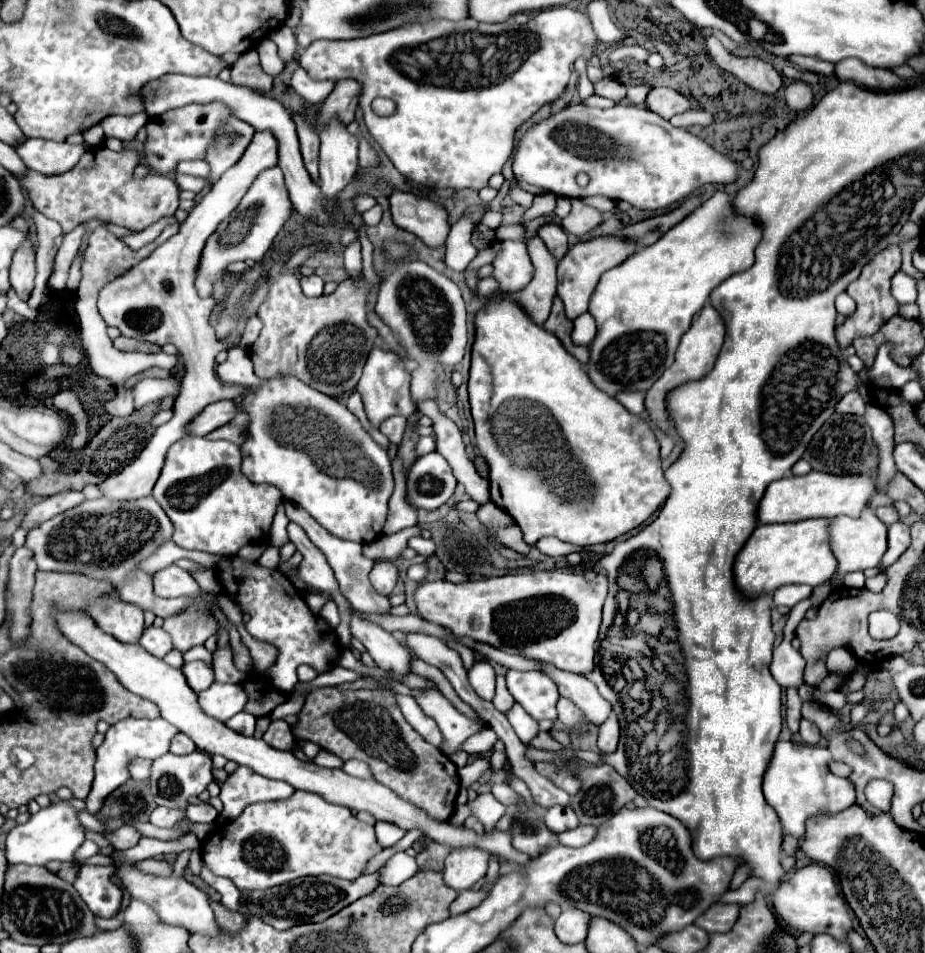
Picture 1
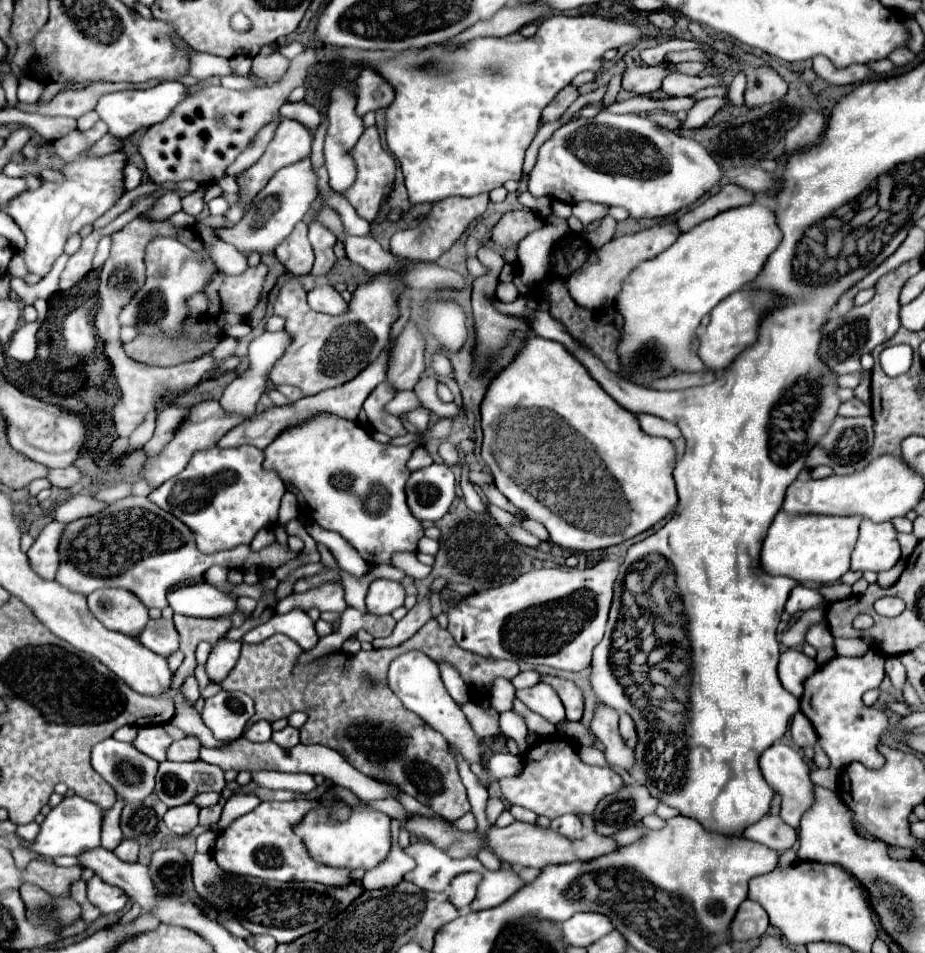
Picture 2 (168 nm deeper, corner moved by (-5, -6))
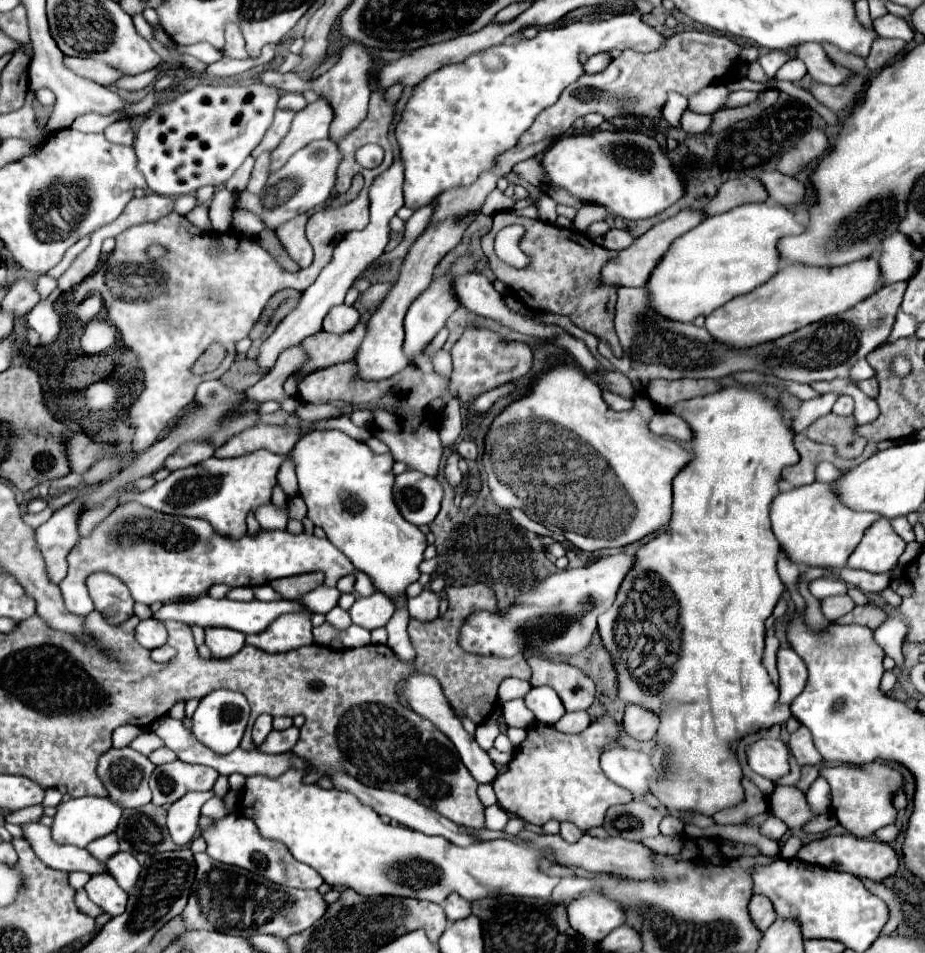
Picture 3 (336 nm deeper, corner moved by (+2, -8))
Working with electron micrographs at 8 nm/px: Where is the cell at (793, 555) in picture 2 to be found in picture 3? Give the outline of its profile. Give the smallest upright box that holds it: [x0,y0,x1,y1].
[771,482,879,568]

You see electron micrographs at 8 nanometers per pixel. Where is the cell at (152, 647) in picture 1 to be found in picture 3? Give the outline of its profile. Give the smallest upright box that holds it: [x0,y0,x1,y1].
[135,618,167,650]

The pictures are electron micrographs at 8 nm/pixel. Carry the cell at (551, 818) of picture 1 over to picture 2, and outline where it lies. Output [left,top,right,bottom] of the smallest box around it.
[550,814,584,838]

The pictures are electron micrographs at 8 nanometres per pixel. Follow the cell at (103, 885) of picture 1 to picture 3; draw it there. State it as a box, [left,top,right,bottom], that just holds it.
[85,874,127,916]

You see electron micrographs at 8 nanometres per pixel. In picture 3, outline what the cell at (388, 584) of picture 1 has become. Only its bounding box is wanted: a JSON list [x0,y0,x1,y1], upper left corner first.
[349,590,395,630]

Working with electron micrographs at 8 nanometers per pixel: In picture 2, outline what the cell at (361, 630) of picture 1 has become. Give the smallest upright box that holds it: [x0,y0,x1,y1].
[388,652,484,762]

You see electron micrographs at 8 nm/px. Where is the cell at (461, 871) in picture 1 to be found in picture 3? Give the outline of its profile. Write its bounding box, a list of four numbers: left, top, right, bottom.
[443,894,471,922]

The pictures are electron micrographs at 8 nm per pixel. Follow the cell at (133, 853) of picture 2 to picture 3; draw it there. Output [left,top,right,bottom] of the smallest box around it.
[107,852,141,894]

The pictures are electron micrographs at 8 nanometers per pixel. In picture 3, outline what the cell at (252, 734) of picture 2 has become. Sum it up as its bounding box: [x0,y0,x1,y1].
[253,714,273,746]

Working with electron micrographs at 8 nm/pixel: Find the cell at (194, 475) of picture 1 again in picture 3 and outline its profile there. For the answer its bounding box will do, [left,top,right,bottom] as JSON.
[121,450,285,540]

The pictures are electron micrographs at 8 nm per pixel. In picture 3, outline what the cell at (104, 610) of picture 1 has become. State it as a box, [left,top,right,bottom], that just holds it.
[87,572,135,624]

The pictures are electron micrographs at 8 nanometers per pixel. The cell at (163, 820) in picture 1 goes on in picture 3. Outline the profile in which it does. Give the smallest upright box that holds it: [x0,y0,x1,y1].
[167,792,213,846]

